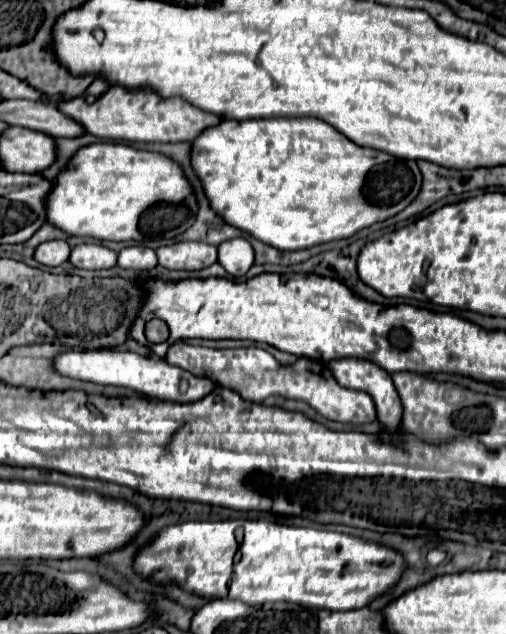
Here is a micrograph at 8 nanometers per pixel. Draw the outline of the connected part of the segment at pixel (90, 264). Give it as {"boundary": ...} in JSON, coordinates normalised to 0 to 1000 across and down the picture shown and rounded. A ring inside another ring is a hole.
{"boundary":[[[156,385],[144,391],[136,410],[148,423],[200,426],[200,423],[223,423],[231,416],[231,401],[200,385]]]}

